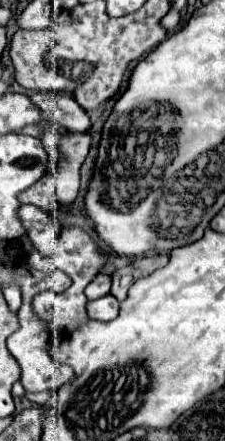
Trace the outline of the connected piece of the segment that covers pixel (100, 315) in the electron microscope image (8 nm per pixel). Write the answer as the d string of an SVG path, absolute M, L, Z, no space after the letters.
M105 295L101 299L87 303L87 313L97 321L111 321L119 315L119 301L113 295Z

